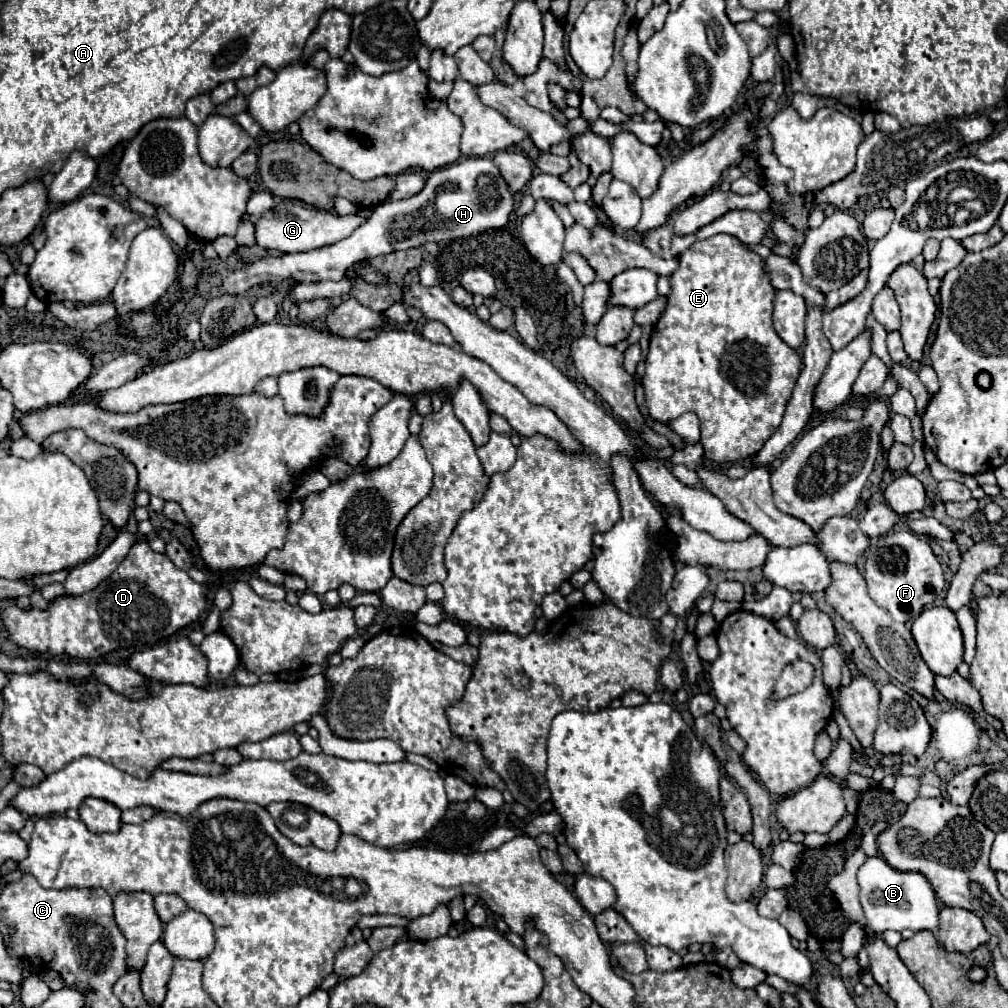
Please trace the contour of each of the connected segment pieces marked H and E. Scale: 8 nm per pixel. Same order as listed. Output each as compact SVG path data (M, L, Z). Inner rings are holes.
M462 157L452 165L432 171L420 193L408 199L376 205L368 219L346 239L304 253L284 253L278 257L262 257L250 263L240 263L222 279L222 289L230 295L242 295L250 287L262 283L342 281L348 267L354 263L400 249L422 247L430 241L452 241L486 229L500 229L508 223L508 215L512 211L514 195L508 191L508 185L500 177L496 165L488 157Z
M714 235L710 239L696 241L692 247L688 247L680 255L680 269L670 277L670 283L672 283L672 291L668 295L668 305L666 305L666 311L660 315L658 323L654 325L654 331L652 331L652 337L650 337L650 349L648 349L648 355L646 355L646 373L644 373L642 385L644 385L648 415L654 421L666 425L666 423L678 419L686 411L696 413L698 419L700 419L700 433L702 433L702 447L704 447L706 461L718 461L718 463L720 461L730 461L732 463L732 461L752 457L778 431L778 427L782 423L782 417L784 417L786 403L792 395L792 389L796 385L796 379L800 375L800 365L802 365L798 353L792 347L788 347L772 327L772 301L774 301L776 289L772 289L772 285L768 281L768 275L764 273L764 259L760 255L744 249L744 245L740 241L736 241L736 237Z

